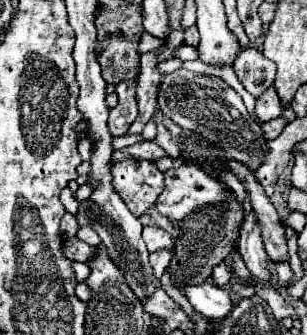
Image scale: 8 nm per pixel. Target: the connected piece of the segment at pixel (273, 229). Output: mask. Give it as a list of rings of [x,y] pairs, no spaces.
[[[233,160],[233,162],[229,162],[229,168],[233,170],[233,174],[239,180],[243,180],[243,186],[251,194],[251,206],[259,218],[259,226],[261,226],[261,234],[263,234],[263,242],[265,242],[265,250],[267,250],[269,260],[275,264],[287,262],[289,252],[287,252],[287,240],[285,240],[285,226],[281,224],[277,210],[273,208],[273,204],[265,196],[263,188],[259,186],[259,182],[253,176],[253,172],[247,170],[247,166]]]

